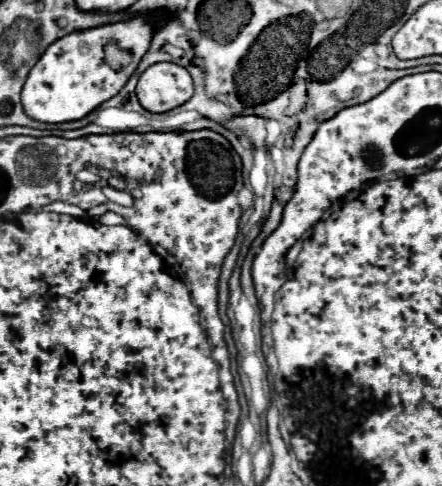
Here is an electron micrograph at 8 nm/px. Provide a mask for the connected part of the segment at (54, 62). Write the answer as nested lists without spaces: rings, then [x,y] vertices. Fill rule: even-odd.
[[[137,16],[129,22],[107,24],[83,32],[71,32],[65,38],[57,40],[55,44],[45,50],[39,62],[29,72],[21,91],[21,103],[25,114],[39,122],[56,124],[75,121],[87,116],[99,108],[105,100],[115,96],[127,83],[132,72],[135,72],[139,60],[149,48],[153,36],[153,26],[149,24],[149,16]],[[107,44],[115,44],[131,54],[129,66],[115,72],[103,60],[103,50]]]

